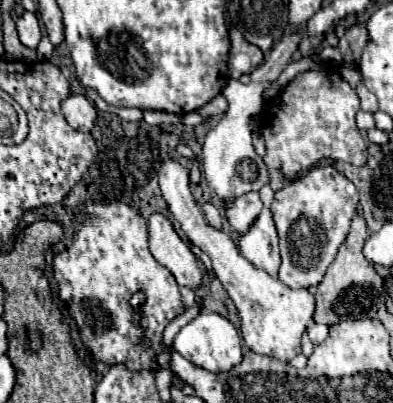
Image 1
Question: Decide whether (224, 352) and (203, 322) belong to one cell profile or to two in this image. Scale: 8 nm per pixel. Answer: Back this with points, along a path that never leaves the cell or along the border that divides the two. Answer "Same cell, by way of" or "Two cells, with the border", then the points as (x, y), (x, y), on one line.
Same cell, by way of (216, 330)

